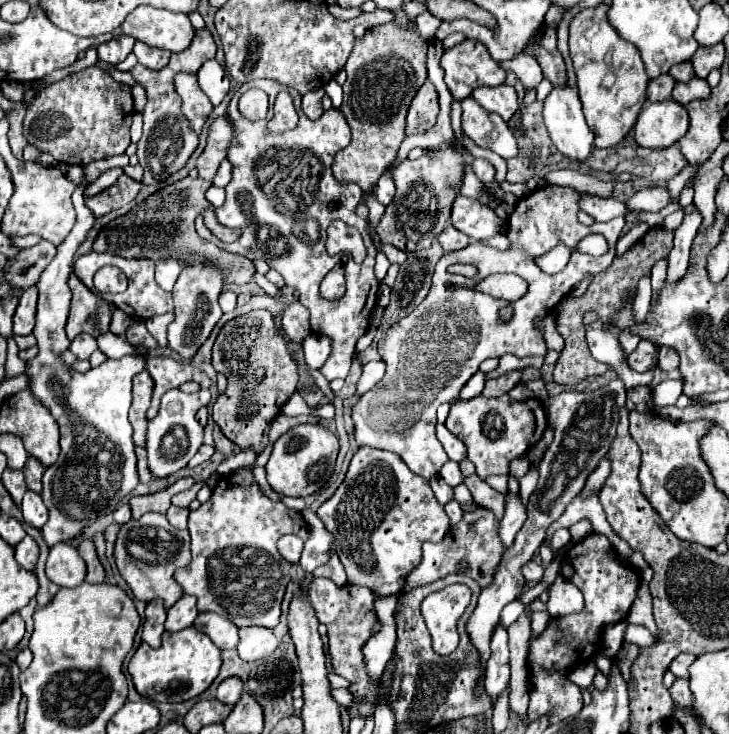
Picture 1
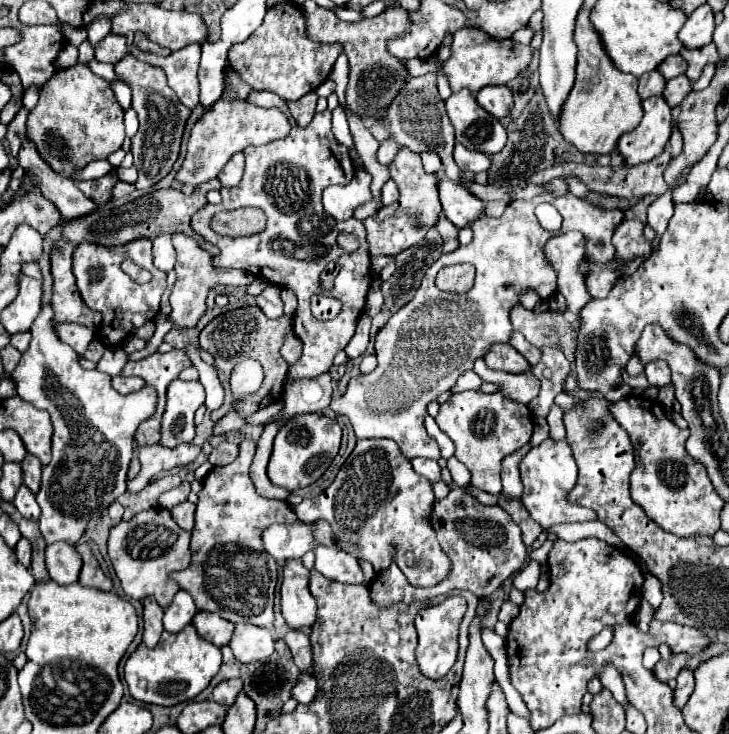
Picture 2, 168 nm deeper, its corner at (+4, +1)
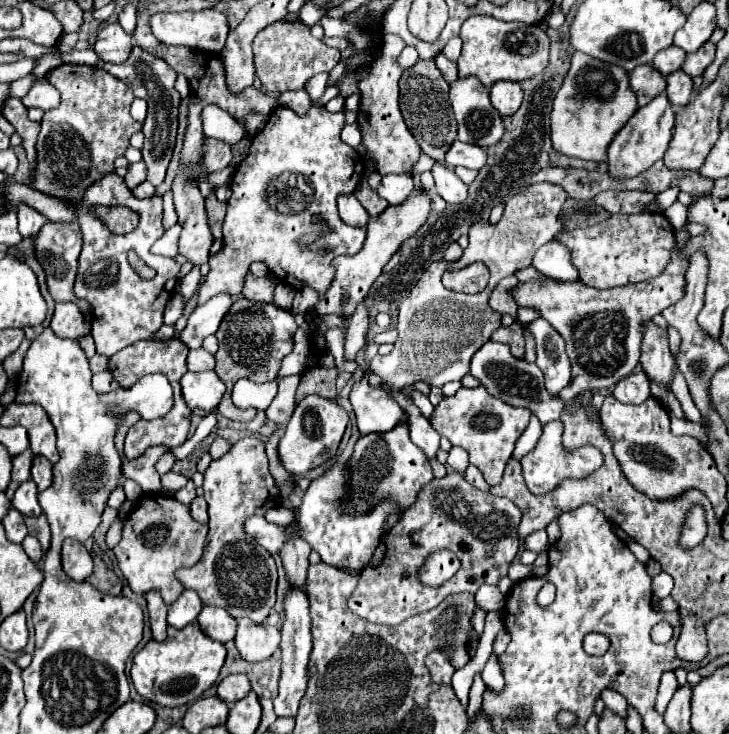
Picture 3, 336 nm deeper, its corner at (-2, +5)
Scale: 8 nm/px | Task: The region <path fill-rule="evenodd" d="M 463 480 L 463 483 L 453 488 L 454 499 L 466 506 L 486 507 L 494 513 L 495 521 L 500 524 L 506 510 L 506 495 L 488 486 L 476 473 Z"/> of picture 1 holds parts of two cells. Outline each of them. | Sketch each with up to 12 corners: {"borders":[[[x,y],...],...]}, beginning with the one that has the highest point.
{"borders":[[[476,473],[463,480],[479,507],[491,510],[500,524],[506,495]],[[464,483],[454,487],[454,499],[460,504],[474,506],[474,500],[470,490]]]}

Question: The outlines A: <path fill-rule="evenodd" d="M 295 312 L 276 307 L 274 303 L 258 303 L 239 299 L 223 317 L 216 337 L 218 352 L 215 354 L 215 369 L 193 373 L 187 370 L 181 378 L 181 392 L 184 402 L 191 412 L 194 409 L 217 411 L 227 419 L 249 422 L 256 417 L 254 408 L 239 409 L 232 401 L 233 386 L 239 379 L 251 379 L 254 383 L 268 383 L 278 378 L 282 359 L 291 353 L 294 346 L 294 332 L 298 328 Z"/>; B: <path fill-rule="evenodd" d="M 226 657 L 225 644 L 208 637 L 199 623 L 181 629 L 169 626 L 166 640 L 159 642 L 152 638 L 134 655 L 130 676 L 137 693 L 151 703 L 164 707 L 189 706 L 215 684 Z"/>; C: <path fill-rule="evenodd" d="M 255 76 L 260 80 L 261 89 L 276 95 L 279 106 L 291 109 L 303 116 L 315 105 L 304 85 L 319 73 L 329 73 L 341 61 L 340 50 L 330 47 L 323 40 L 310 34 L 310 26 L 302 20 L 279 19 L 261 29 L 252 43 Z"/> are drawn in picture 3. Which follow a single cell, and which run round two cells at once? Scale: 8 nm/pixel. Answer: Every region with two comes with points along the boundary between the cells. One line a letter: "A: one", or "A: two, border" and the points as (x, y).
A: two, border (215, 370), (216, 375), (225, 385), (225, 390), (216, 405), (217, 407)
B: one
C: two, border (303, 88), (284, 90), (276, 95)

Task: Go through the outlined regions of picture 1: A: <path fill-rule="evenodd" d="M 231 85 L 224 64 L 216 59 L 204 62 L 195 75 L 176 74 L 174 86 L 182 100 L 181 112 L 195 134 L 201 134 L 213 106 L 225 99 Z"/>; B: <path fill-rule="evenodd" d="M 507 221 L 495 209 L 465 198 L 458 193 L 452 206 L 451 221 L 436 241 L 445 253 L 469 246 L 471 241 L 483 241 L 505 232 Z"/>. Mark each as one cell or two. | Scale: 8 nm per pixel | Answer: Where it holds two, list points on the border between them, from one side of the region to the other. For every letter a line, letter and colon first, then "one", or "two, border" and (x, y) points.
A: two, border (195, 74), (201, 92), (213, 105)
B: two, border (450, 221), (456, 228), (472, 239)

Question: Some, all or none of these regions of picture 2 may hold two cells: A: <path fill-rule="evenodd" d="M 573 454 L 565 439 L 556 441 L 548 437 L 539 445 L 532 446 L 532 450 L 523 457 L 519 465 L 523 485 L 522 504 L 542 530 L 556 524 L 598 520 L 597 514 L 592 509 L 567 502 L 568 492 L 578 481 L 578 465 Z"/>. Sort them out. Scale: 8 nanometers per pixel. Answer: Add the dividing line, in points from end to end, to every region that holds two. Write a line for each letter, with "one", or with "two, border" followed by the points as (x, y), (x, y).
A: one

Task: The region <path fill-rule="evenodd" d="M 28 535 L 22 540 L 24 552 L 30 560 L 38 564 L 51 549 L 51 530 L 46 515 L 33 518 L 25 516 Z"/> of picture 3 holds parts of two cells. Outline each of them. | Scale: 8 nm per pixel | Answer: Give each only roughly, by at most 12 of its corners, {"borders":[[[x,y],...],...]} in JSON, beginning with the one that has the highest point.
{"borders":[[[46,515],[25,516],[28,534],[37,537],[44,554],[51,549]],[[28,534],[21,545],[31,561],[38,564],[45,554],[37,537]]]}

